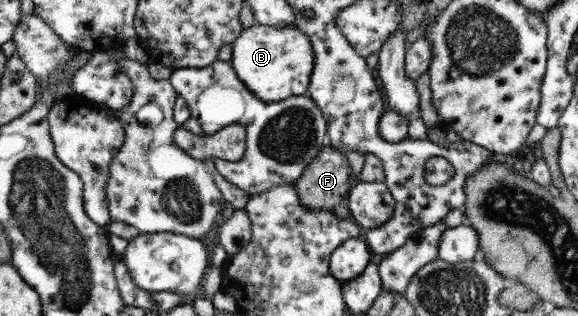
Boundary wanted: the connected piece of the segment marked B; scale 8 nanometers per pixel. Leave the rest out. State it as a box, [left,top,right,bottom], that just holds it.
[232,24,314,103]

